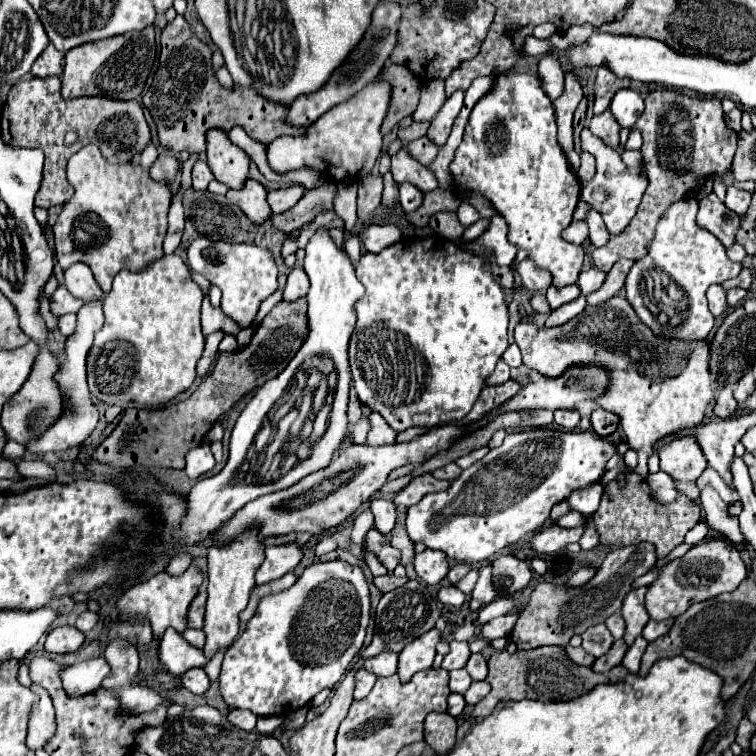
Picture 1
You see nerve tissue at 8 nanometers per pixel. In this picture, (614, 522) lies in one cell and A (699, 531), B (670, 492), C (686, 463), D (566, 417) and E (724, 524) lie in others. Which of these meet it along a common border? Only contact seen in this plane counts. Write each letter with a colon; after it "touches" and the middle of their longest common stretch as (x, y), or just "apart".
A: touches (690, 529)
B: touches (655, 501)
C: touches (689, 498)
D: apart
E: touches (701, 509)

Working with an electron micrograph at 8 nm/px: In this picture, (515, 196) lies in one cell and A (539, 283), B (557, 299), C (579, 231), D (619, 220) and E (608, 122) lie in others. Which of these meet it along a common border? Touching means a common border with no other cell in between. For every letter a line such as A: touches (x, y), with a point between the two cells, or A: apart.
A: touches (542, 269)
B: touches (564, 285)
C: touches (567, 239)
D: touches (580, 192)
E: apart

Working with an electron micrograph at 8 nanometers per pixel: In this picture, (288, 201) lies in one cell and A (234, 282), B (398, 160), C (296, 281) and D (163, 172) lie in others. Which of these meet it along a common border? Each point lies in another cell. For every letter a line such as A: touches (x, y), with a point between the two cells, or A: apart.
A: apart
B: apart
C: apart
D: apart

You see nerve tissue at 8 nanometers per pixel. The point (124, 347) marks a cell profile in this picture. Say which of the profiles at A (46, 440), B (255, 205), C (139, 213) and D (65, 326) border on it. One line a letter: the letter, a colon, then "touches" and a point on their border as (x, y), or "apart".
A: touches (90, 350)
B: apart
C: touches (132, 270)
D: apart

